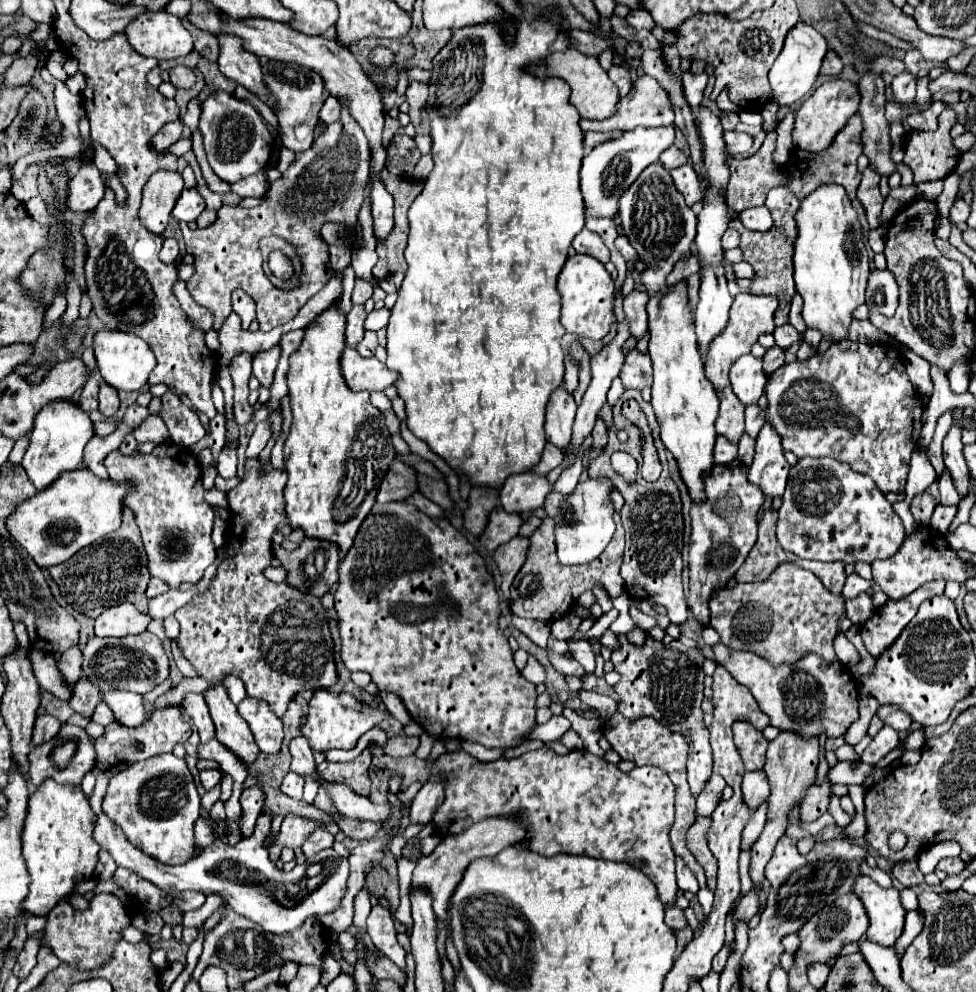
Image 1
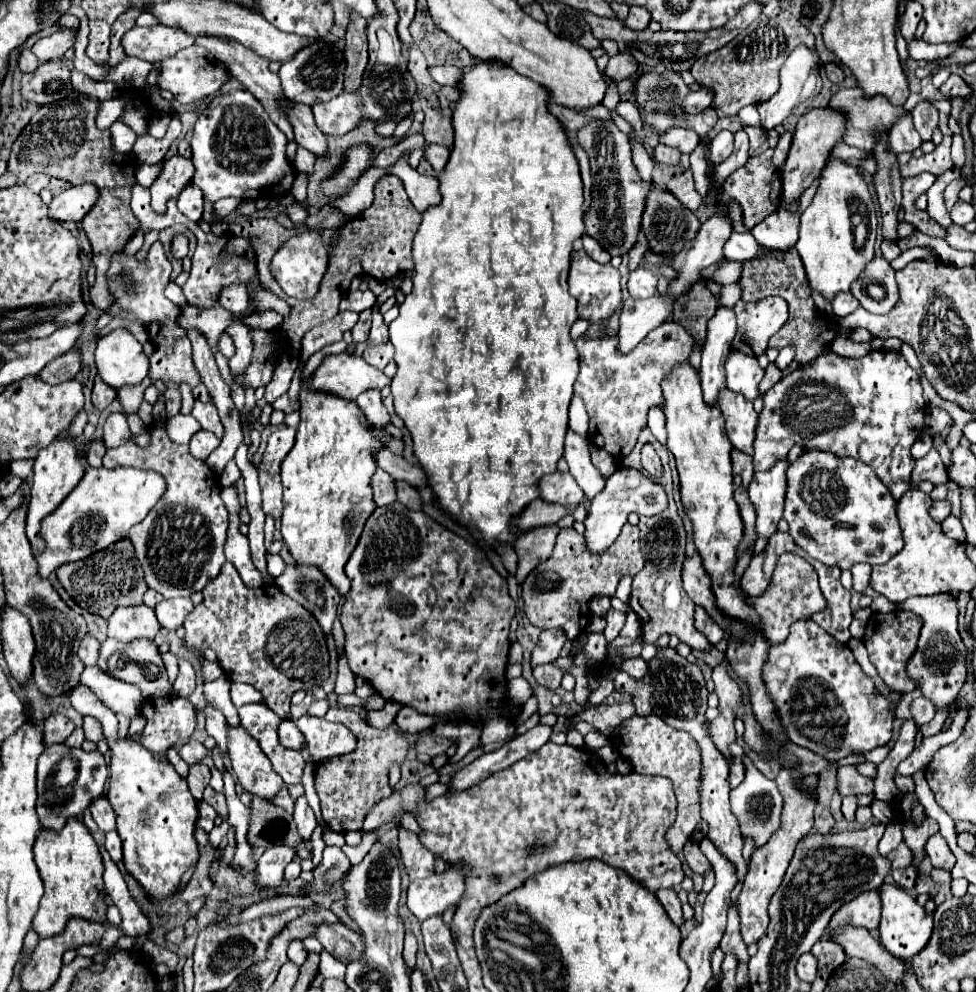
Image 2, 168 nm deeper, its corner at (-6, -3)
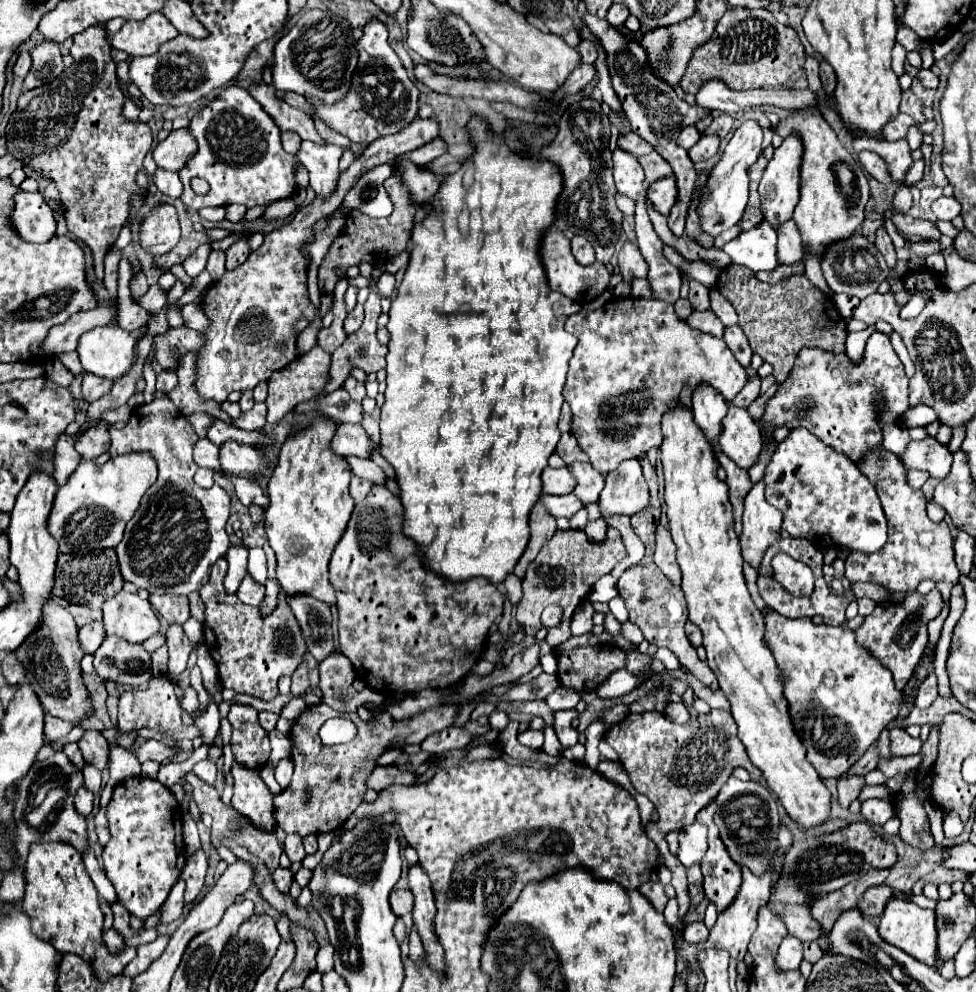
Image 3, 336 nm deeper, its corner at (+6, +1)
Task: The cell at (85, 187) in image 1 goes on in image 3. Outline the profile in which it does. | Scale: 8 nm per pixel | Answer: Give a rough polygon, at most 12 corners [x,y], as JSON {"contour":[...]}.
{"contour":[[39,191],[15,193],[9,223],[29,243],[55,235]]}

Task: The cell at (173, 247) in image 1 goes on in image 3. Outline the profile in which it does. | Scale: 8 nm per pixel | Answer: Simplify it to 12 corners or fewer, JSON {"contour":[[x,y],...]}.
{"contour":[[155,205],[143,215],[139,243],[151,255],[179,241],[177,209]]}

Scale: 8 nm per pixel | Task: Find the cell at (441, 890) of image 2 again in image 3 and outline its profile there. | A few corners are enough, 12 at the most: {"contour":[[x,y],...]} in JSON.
{"contour":[[393,889],[389,905],[397,917],[413,911],[413,893]]}

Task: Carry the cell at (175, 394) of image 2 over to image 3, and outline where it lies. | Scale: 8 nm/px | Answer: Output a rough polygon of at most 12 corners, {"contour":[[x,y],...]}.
{"contour":[[165,371],[157,375],[156,389],[167,393],[177,385],[177,377]]}

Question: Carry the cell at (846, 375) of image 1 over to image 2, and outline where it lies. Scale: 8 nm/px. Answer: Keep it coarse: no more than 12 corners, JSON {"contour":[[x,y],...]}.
{"contour":[[829,351],[763,395],[755,471],[793,445],[863,461],[895,499],[925,429],[899,351]]}

